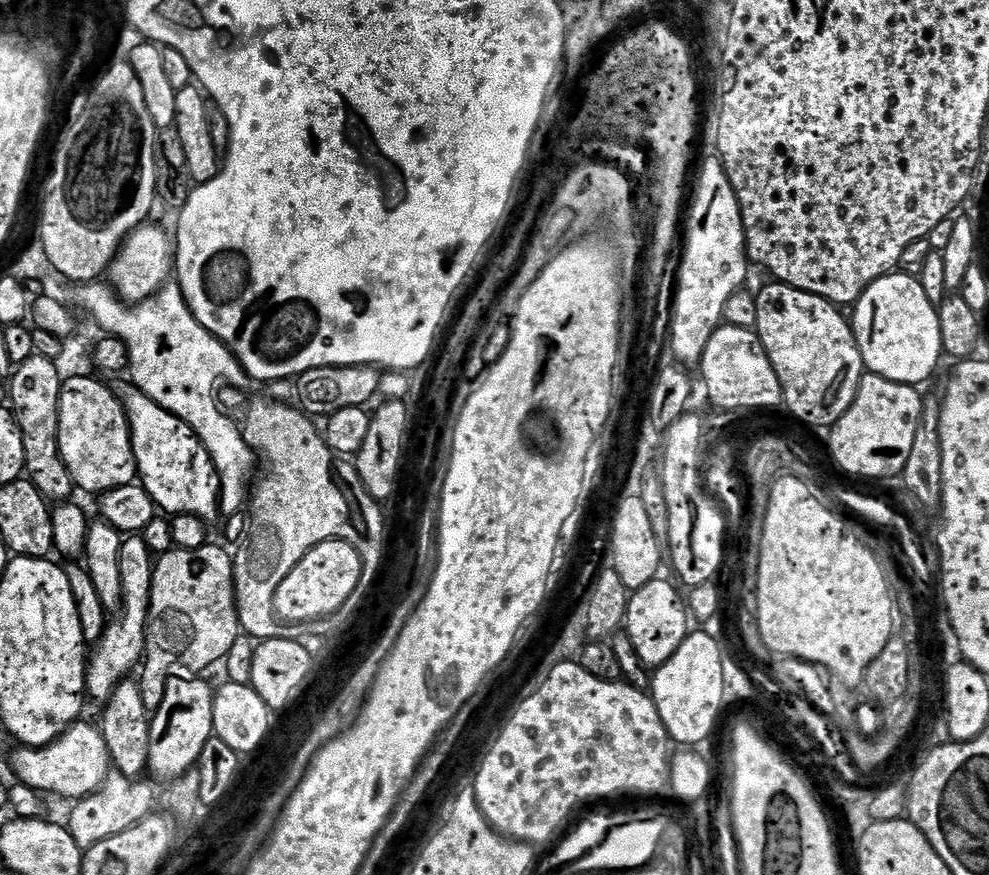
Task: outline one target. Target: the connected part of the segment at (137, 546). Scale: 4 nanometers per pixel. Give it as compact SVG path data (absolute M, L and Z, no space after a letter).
M132 534L127 537L122 546L122 594L124 603L119 609L116 621L105 627L99 644L95 645L93 654L88 660L88 675L86 677L86 692L99 702L107 702L114 690L129 679L141 667L146 655L148 639L148 615L150 614L150 598L152 583L156 569L152 551L146 546L143 535Z

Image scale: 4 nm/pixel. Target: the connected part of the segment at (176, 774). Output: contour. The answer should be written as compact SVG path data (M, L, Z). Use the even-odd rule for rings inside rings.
M192 678L185 688L170 686L164 691L164 701L151 717L148 772L163 782L173 782L199 765L200 755L208 739L214 736L214 688L204 678Z

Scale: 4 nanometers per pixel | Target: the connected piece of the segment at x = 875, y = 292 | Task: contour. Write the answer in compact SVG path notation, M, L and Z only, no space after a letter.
M897 270L876 280L860 296L851 313L852 332L871 375L890 378L890 382L921 386L936 372L942 361L942 330L938 326L938 308L926 298L919 279Z

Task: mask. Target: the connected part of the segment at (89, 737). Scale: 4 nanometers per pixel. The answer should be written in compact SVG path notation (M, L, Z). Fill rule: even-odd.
M84 723L73 724L57 740L41 748L21 747L20 756L12 760L15 779L39 794L53 792L56 796L65 796L69 802L80 801L99 791L110 771L108 747L99 727L95 723Z

